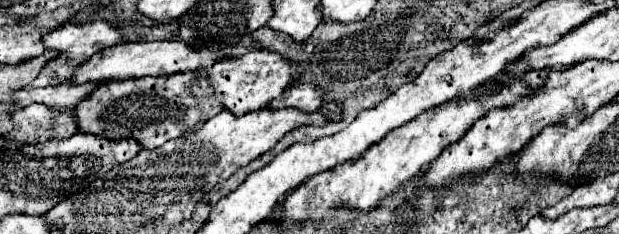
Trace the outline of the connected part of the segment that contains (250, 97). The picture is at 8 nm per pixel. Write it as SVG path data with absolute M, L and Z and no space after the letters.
M252 51L230 61L218 61L208 69L196 69L196 71L186 71L166 77L144 77L138 81L110 81L106 85L100 85L86 101L76 105L74 113L82 133L102 135L114 141L136 139L146 149L156 149L164 145L168 139L182 137L188 129L212 119L224 109L232 111L234 115L242 115L266 107L272 99L278 99L290 87L294 77L298 77L298 65L294 65L294 61L282 57L280 53Z

